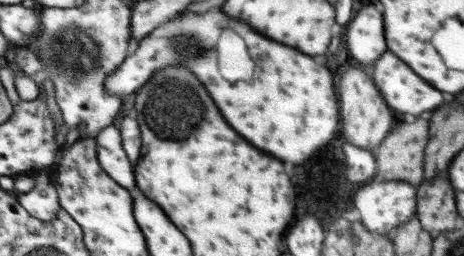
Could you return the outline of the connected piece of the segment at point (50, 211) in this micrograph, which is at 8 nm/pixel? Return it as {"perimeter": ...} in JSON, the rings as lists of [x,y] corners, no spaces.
{"perimeter":[[[44,172],[43,176],[31,177],[35,187],[31,191],[19,196],[19,203],[33,216],[51,221],[61,211],[59,196],[54,183],[53,175]]]}

